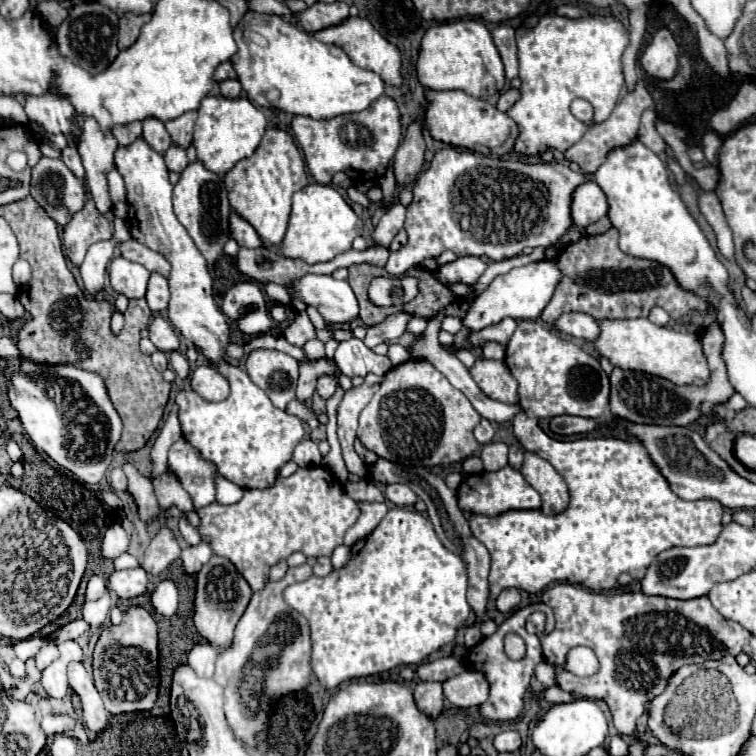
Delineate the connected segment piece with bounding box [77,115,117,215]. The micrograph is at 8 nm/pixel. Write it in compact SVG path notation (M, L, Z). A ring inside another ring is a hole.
M79 115L77 123L83 129L77 149L87 173L85 185L93 195L97 211L107 215L113 207L109 185L107 185L107 173L113 169L113 155L117 149L117 141L111 133L103 133L95 119Z

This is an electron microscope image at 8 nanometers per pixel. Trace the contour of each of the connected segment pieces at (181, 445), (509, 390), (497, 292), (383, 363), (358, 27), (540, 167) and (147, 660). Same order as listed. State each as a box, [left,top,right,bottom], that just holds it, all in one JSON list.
[[169,437,217,509],[471,359,519,403],[461,261,559,331],[335,337,391,377],[315,17,403,85],[385,147,591,275],[93,607,159,715]]

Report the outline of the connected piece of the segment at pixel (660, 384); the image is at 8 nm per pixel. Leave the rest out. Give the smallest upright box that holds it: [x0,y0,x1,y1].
[609,323,735,425]

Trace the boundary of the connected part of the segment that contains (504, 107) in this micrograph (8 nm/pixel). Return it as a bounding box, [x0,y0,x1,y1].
[497,89,521,111]

